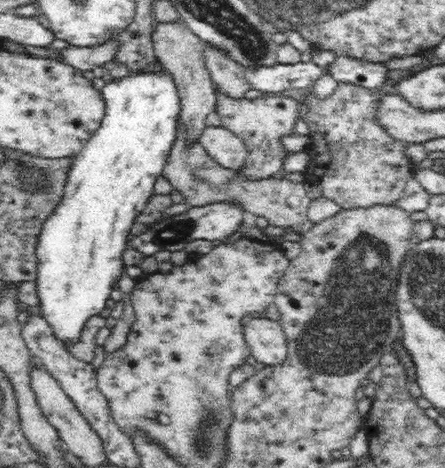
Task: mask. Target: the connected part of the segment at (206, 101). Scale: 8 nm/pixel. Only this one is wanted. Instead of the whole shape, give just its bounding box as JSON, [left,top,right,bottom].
[151,18,217,140]

